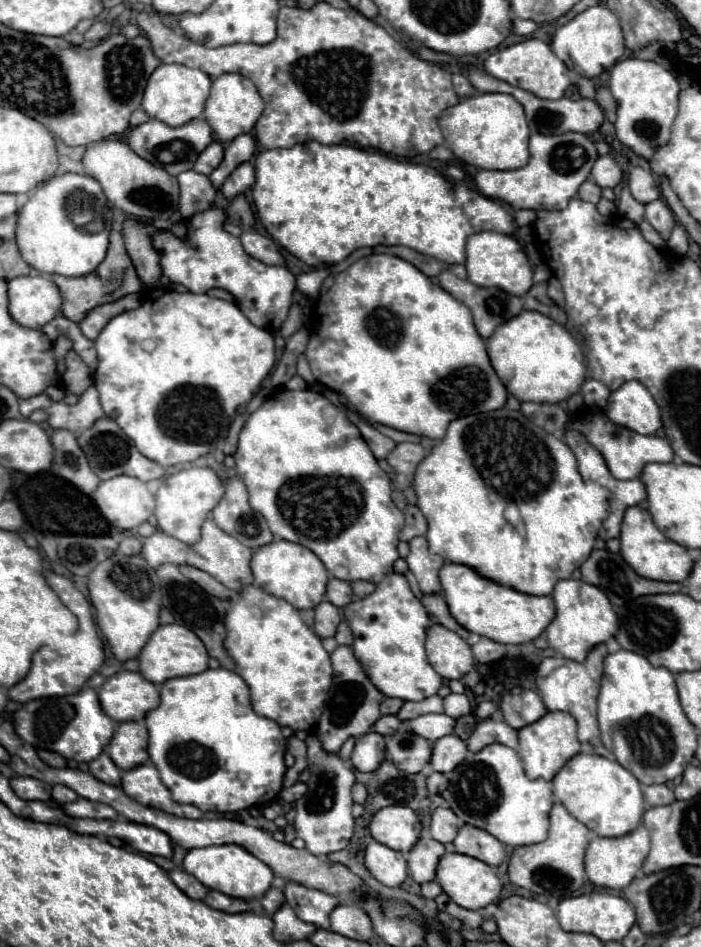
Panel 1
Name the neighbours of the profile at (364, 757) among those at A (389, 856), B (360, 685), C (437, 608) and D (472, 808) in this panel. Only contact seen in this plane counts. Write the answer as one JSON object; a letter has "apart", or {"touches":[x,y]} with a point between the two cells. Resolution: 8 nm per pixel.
{"A":"apart","B":{"touches":[363,734]},"C":"apart","D":"apart"}

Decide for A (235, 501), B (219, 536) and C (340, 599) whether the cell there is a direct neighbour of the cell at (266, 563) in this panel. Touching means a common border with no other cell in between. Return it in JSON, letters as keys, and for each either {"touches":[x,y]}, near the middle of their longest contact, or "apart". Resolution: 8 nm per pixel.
{"A":{"touches":[265,545]},"B":{"touches":[250,568]},"C":{"touches":[326,588]}}

